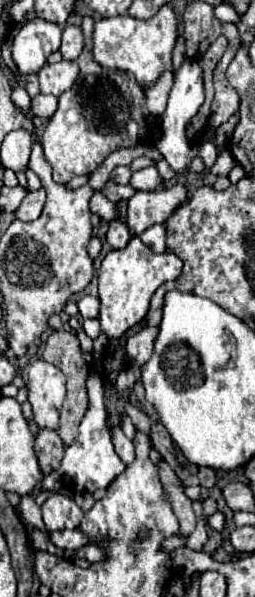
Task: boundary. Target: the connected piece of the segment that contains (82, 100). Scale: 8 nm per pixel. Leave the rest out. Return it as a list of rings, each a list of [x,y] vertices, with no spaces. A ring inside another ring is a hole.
[[[82,18],[82,32],[86,46],[78,56],[80,74],[76,84],[64,92],[58,100],[58,110],[46,124],[44,134],[40,136],[44,158],[54,170],[54,182],[66,184],[74,176],[92,174],[104,158],[128,146],[138,146],[148,132],[148,110],[146,110],[146,92],[132,74],[116,72],[102,68],[92,58],[92,26],[94,18]]]

